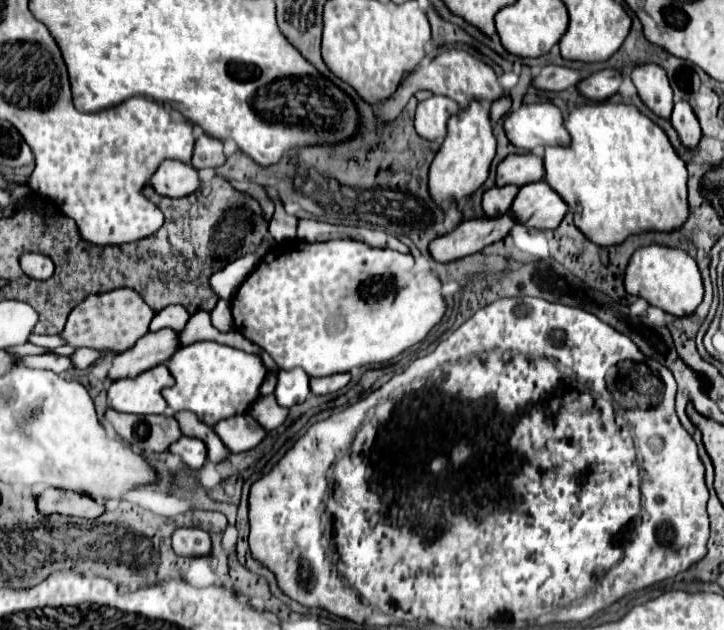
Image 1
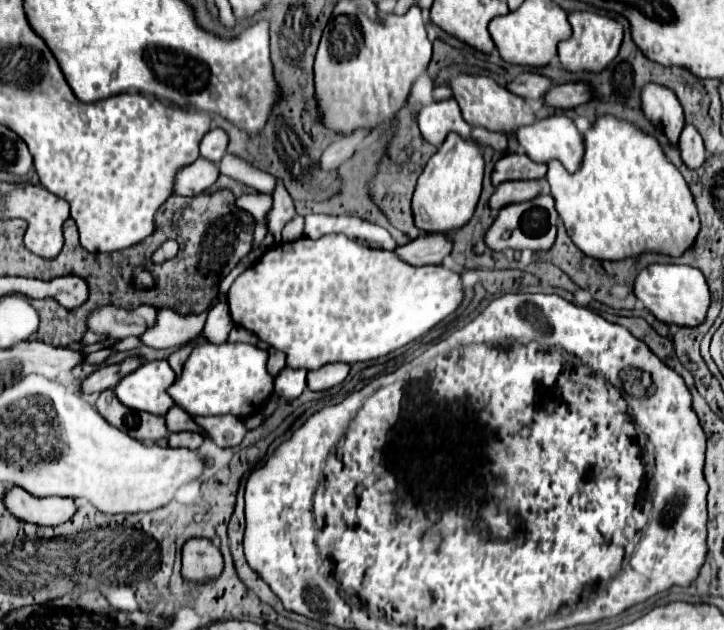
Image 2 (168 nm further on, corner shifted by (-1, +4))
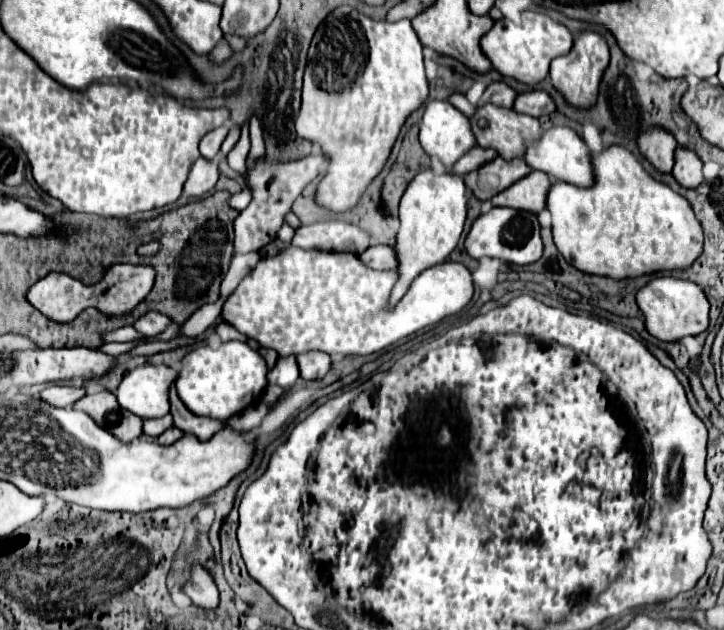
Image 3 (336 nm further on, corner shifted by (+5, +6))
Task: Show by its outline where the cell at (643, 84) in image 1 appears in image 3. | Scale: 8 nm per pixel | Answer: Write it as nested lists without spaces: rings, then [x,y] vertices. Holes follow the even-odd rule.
[[[650,130],[650,134],[642,134],[638,140],[640,154],[662,174],[672,172],[674,166],[674,150],[676,142],[666,134],[666,130]]]

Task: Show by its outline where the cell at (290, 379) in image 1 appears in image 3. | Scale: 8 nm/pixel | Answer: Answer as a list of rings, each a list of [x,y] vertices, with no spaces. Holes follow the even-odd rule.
[[[294,356],[278,358],[276,366],[268,372],[268,382],[270,384],[278,384],[284,390],[292,388],[298,382],[298,378],[300,378],[300,372],[298,372],[298,364],[296,364]]]

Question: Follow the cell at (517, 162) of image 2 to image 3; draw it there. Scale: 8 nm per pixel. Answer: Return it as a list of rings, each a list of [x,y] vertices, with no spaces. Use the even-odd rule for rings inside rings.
[[[498,156],[496,160],[484,164],[476,172],[468,172],[464,176],[464,184],[478,200],[484,202],[484,200],[490,200],[492,196],[500,194],[508,186],[512,186],[526,174],[530,174],[530,168],[526,166],[524,160],[506,162]]]

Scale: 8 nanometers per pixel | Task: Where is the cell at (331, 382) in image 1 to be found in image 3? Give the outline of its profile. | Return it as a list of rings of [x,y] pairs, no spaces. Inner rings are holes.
[[[304,352],[296,356],[298,366],[300,366],[300,376],[304,380],[318,380],[324,378],[326,372],[330,370],[330,356],[322,352]]]

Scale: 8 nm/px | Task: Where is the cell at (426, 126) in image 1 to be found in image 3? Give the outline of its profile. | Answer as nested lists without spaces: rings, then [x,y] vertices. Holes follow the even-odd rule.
[[[434,100],[428,102],[424,108],[424,118],[420,126],[420,144],[430,158],[438,158],[446,168],[452,168],[460,156],[464,156],[470,148],[476,146],[476,138],[470,128],[470,120],[460,110],[456,110],[446,100]]]

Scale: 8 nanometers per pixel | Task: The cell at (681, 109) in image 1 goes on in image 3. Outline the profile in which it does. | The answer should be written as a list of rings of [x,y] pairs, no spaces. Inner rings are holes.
[[[676,150],[676,164],[672,176],[684,188],[698,188],[704,182],[702,160],[696,154],[690,154],[690,150]]]

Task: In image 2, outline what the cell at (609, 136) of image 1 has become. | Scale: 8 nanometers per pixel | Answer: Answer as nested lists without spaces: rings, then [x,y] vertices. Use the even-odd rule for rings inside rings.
[[[612,114],[596,118],[596,122],[584,132],[584,158],[580,168],[570,174],[558,160],[550,160],[546,180],[550,182],[556,210],[564,220],[572,242],[576,242],[576,246],[586,252],[586,256],[598,260],[622,260],[648,250],[680,256],[686,248],[692,246],[696,232],[700,230],[692,192],[680,170],[666,158],[658,138],[640,130],[634,122]]]

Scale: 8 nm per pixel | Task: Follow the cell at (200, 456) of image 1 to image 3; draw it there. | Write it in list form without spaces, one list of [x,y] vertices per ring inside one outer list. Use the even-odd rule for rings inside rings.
[[[168,428],[166,432],[162,432],[160,436],[158,436],[158,442],[160,444],[174,444],[178,438],[182,438],[184,436],[184,432],[182,430],[178,430],[178,428]]]

